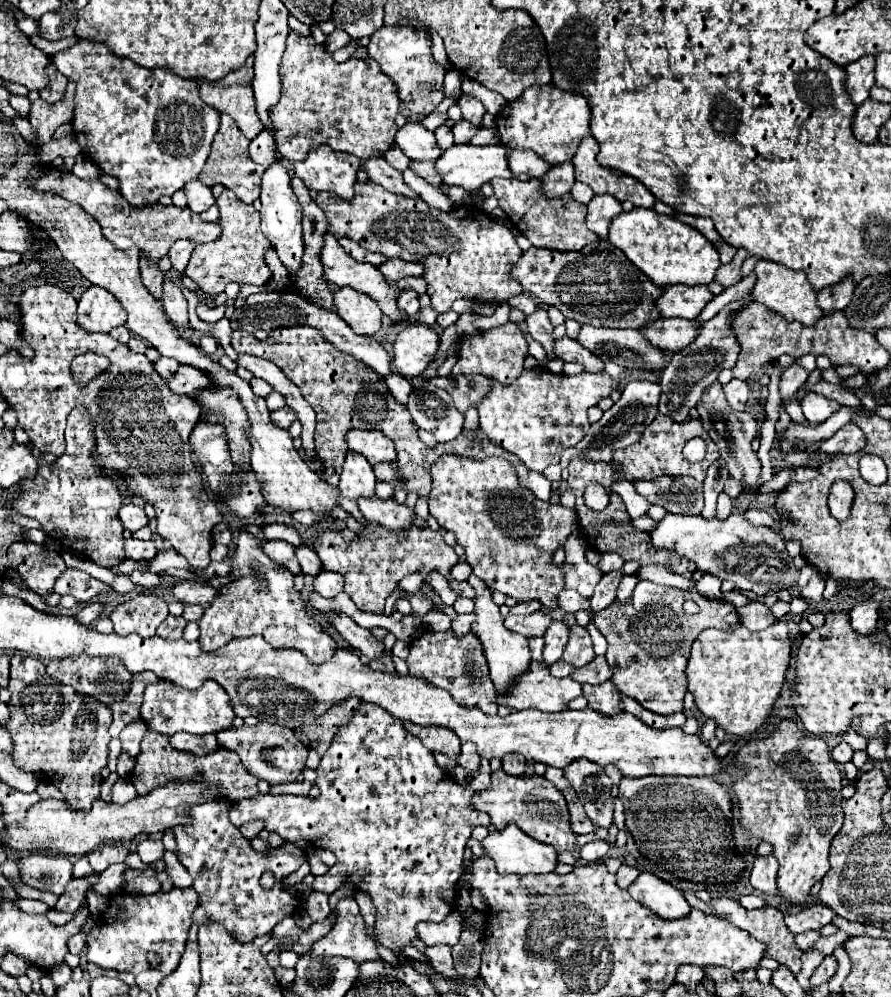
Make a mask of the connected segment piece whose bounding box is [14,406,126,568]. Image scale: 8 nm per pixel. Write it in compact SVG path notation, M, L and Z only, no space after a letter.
M76 406L67 418L65 429L66 454L54 464L40 464L34 478L22 480L22 500L14 500L14 508L22 516L36 518L44 524L48 536L58 536L68 542L72 550L82 552L98 566L112 568L126 560L124 554L124 526L118 510L124 506L116 480L92 458L96 436L94 418L84 406Z

